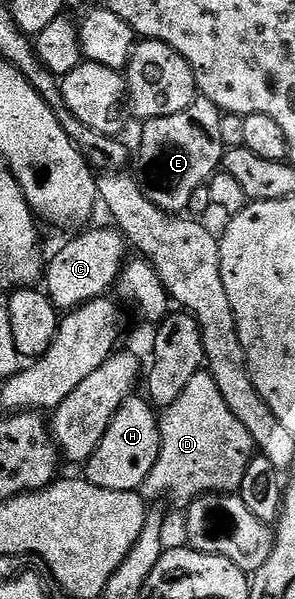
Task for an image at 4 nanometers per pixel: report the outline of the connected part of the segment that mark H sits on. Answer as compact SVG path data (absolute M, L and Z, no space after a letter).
M132 397L124 401L118 413L109 421L95 452L85 464L85 478L101 489L139 491L158 456L159 419L156 412L146 398Z

